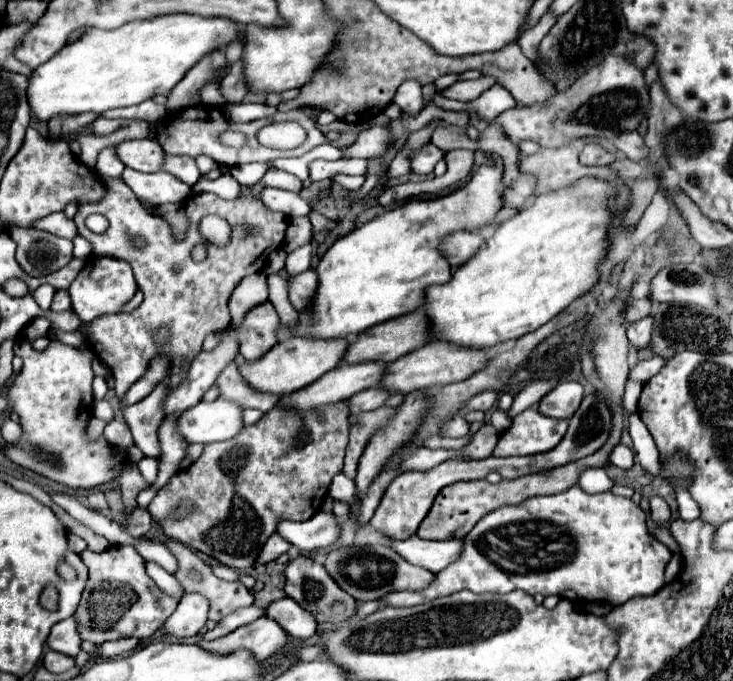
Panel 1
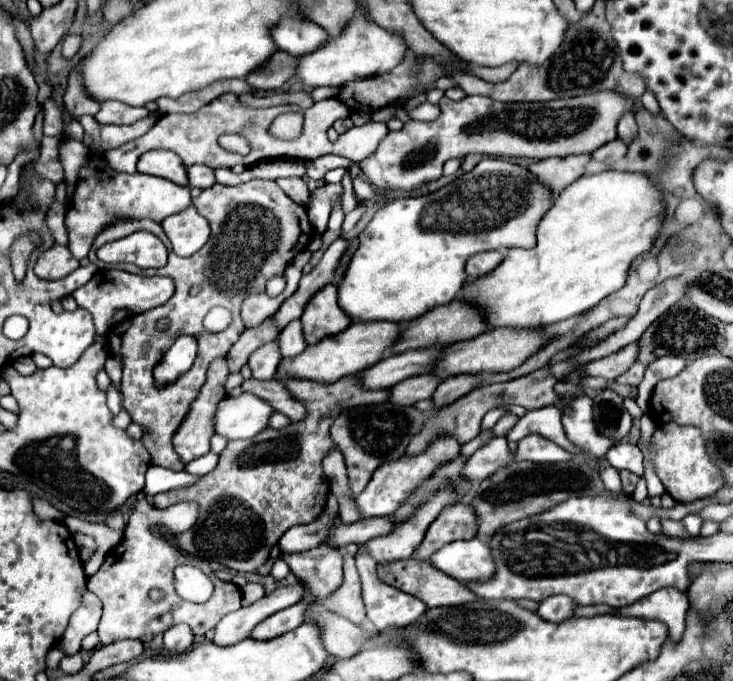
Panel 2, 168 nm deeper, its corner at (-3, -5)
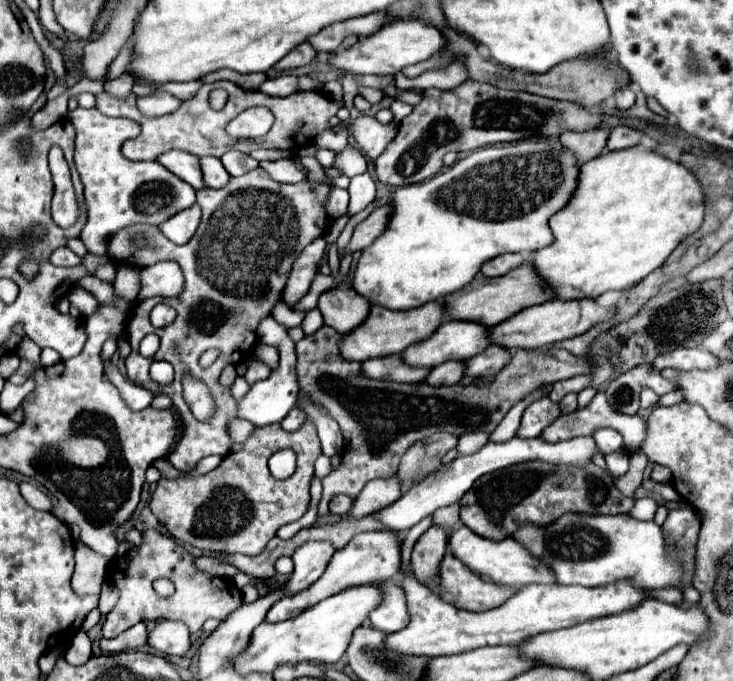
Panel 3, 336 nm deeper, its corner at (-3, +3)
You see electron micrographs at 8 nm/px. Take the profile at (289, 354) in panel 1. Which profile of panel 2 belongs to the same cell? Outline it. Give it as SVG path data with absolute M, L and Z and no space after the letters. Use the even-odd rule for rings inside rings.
M353 322L347 330L339 332L337 336L329 336L323 338L319 344L315 346L307 346L297 358L291 360L283 360L277 368L277 374L289 374L289 376L299 376L305 380L313 380L313 382L337 382L343 376L349 374L357 374L373 364L377 364L379 360L385 358L385 352L389 354L393 344L399 338L399 324L397 322Z

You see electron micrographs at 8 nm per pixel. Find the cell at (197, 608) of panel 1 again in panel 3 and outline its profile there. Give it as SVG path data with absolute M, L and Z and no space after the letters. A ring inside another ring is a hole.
M163 620L151 630L147 644L153 646L161 654L183 656L189 650L189 646L191 646L189 628L183 622Z

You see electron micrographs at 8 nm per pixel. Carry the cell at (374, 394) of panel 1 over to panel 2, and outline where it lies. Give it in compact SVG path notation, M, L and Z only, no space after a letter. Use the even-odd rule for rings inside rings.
M435 374L407 378L405 382L399 382L397 386L391 388L391 402L397 402L401 406L411 406L419 400L431 398L433 392L437 390L439 382L441 382L441 378L437 378Z

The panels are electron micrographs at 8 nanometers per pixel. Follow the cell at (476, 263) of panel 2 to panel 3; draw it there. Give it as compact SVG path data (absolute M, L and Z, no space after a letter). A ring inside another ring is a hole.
M501 254L497 258L491 258L489 262L485 262L485 266L481 266L481 274L495 278L495 276L503 276L507 274L511 268L519 266L523 262L521 254Z

